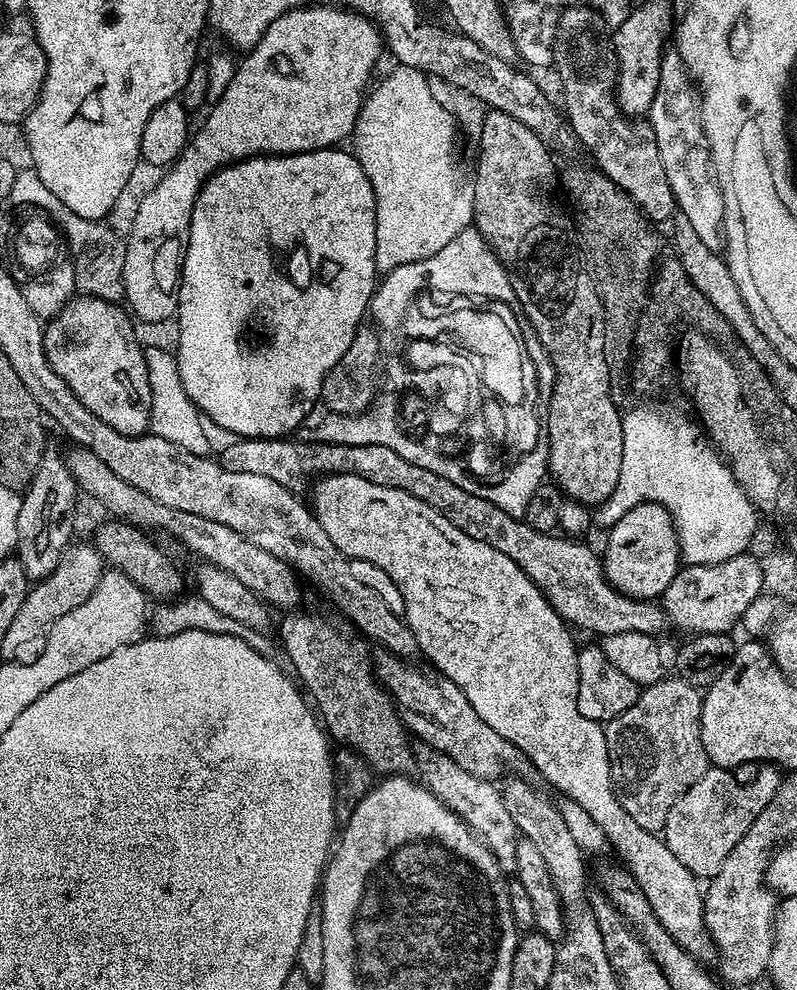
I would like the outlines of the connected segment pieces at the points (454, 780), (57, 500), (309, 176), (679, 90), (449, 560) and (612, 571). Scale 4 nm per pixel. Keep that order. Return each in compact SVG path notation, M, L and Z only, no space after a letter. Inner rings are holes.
M423 742L415 745L416 772L424 787L428 788L439 800L446 805L468 829L483 842L500 863L500 869L505 874L515 873L518 862L518 842L521 834L514 826L514 818L510 818L506 810L503 791L493 781L478 778L478 774L470 774L470 770L462 770L454 758L434 750Z
M52 450L45 451L30 486L24 489L20 496L20 509L18 510L18 538L14 556L22 562L22 570L27 574L29 581L46 579L54 570L54 566L58 566L68 545L73 543L72 519L76 516L76 496L78 497L78 489L68 469L67 459L63 455L55 456Z
M323 148L293 156L253 156L251 160L230 164L206 181L194 202L188 249L180 271L180 297L174 317L174 325L180 333L176 336L174 351L186 394L190 394L197 408L211 423L213 420L222 431L233 432L233 437L270 440L295 433L292 431L307 418L308 411L318 404L320 391L330 370L334 370L342 354L350 350L354 334L369 315L372 295L378 283L374 186L370 186L370 178L366 178L366 170L362 170L355 155L351 151L340 151L344 150Z
M679 50L665 51L660 59L658 90L646 117L658 142L658 154L676 199L679 215L694 228L698 238L710 251L719 253L725 247L724 199L712 165L712 151L700 113L701 97L697 85L688 75L688 67Z
M336 474L319 477L311 492L310 507L315 513L316 521L322 526L322 530L326 530L330 542L334 542L334 546L338 546L338 550L342 550L342 554L346 554L352 560L370 562L374 566L378 566L380 573L390 581L391 587L399 590L400 603L404 605L403 618L410 626L410 630L414 630L419 655L421 657L424 655L426 659L432 660L428 661L431 667L450 682L454 682L454 686L458 686L458 690L462 690L462 694L466 694L466 702L470 702L470 706L474 706L474 714L478 714L478 718L482 718L482 722L486 722L486 726L491 726L497 734L502 734L502 738L506 738L506 742L514 745L522 754L523 759L529 760L540 771L540 776L549 784L549 786L547 785L549 789L557 788L563 799L578 802L578 806L582 806L582 810L586 810L586 814L590 814L590 818L594 818L594 822L598 822L598 826L606 834L609 845L614 849L614 852L616 848L617 854L621 856L619 859L632 873L634 882L638 882L642 894L646 894L646 902L650 902L650 908L654 910L654 914L662 922L662 926L666 926L670 938L674 938L674 942L678 942L678 946L682 946L682 950L689 952L695 960L701 962L715 961L717 959L716 948L712 944L710 934L704 929L704 888L701 881L693 872L686 870L686 866L682 866L682 862L678 862L678 858L674 858L674 854L670 854L670 846L666 846L666 842L657 833L647 832L645 828L638 826L638 822L634 822L634 818L630 818L630 814L626 814L622 802L616 799L616 788L612 785L610 754L606 750L604 729L597 721L582 718L582 714L578 710L578 658L576 657L578 644L572 641L573 629L565 624L564 619L552 609L540 587L514 561L506 558L506 554L494 550L494 546L486 546L486 542L478 542L474 538L470 538L470 534L462 534L462 530L458 530L458 526L454 526L454 522L450 522L445 516L438 514L438 510L434 510L434 506L426 506L426 502L418 502L418 498L414 498L414 494L406 494L406 490L390 490L390 486L378 486L374 482L366 482L366 478L358 478L354 474Z
M639 504L622 514L614 526L607 529L608 541L602 548L604 573L616 589L635 600L655 601L663 597L666 586L682 567L680 543L672 515L661 504Z

